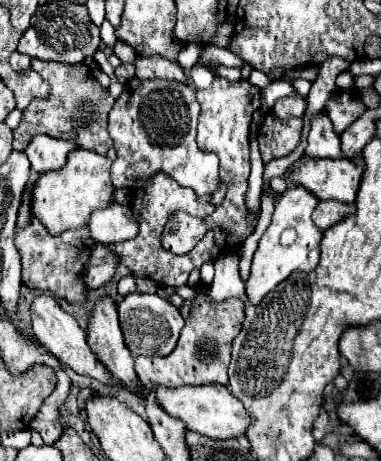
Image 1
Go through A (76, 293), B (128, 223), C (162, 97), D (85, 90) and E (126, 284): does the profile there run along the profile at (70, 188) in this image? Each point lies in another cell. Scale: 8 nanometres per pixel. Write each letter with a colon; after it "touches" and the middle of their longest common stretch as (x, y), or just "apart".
A: touches (56, 234)
B: touches (96, 210)
C: touches (110, 176)
D: touches (92, 150)
E: apart

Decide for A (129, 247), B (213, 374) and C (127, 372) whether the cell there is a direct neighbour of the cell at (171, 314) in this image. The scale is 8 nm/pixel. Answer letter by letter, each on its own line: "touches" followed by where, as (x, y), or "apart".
A: touches (146, 293)
B: touches (175, 345)
C: touches (122, 332)

